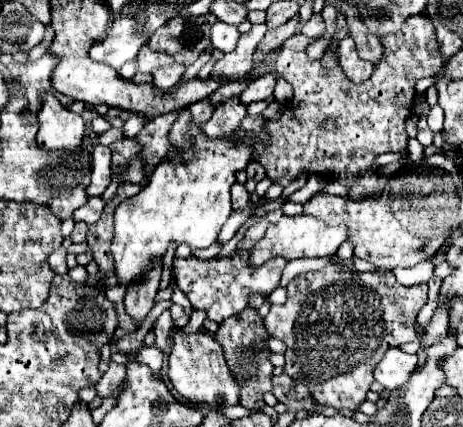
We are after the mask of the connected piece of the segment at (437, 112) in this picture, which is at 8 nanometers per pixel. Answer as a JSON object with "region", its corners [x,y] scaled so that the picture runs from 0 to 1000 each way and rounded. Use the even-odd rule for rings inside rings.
{"region":[[[937,248],[924,267],[924,295],[929,304],[942,314],[942,309],[955,309],[955,286],[959,286],[959,267],[955,267],[955,253],[950,248]]]}

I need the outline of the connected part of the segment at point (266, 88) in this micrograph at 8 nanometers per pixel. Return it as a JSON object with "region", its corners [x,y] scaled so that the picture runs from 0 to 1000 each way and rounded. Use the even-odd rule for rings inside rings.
{"region":[[[566,173],[566,178],[540,187],[536,206],[518,220],[518,239],[540,244],[540,239],[562,239],[562,234],[583,234],[592,197],[596,197],[592,173]]]}

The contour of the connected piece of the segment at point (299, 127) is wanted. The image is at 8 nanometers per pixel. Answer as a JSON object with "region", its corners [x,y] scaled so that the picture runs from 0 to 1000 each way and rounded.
{"region":[[[920,33],[886,37],[873,52],[864,80],[834,84],[821,98],[829,108],[829,131],[825,131],[821,145],[812,145],[808,173],[790,192],[765,197],[739,169],[739,159],[730,150],[730,122],[726,122],[726,155],[721,159],[700,159],[695,136],[670,141],[661,131],[661,108],[674,103],[674,94],[665,94],[652,80],[622,89],[605,108],[592,159],[596,159],[596,178],[605,178],[605,183],[613,183],[618,192],[631,197],[635,230],[613,248],[609,272],[600,281],[579,281],[570,290],[566,304],[570,304],[570,314],[583,319],[579,328],[544,319],[531,304],[501,309],[501,319],[492,328],[544,328],[544,342],[553,347],[553,379],[570,389],[575,412],[592,431],[622,436],[652,403],[691,407],[691,412],[704,412],[713,422],[734,422],[730,407],[752,407],[752,398],[756,398],[756,407],[739,426],[752,440],[752,454],[747,454],[752,468],[778,473],[778,468],[795,468],[795,464],[821,464],[821,454],[829,450],[829,436],[842,426],[842,412],[829,412],[829,407],[816,403],[821,389],[812,384],[812,370],[825,356],[873,356],[877,351],[881,319],[877,319],[877,304],[873,304],[873,286],[890,267],[894,197],[907,183],[942,178],[955,159],[942,70],[933,66],[933,47],[924,47]]]}

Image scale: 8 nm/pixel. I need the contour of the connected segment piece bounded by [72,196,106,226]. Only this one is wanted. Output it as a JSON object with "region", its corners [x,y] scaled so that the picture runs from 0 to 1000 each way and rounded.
{"region":[[[216,459],[190,464],[190,473],[186,473],[181,482],[173,482],[173,487],[160,496],[156,511],[160,511],[160,520],[186,520],[190,529],[199,529],[199,525],[212,520],[225,482],[229,482],[229,473],[225,473]]]}

